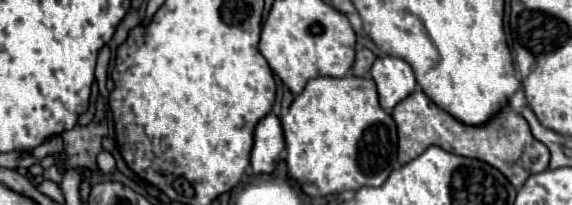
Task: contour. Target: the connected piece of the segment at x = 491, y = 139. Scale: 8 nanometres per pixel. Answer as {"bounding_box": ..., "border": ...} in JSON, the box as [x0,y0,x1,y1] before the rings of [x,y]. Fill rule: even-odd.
{"bounding_box":[393,88,549,188],"border":[[[417,88],[413,94],[409,94],[405,100],[401,100],[393,108],[393,120],[397,124],[397,138],[399,138],[399,162],[407,164],[419,154],[423,154],[429,146],[439,146],[451,154],[467,156],[467,158],[477,158],[493,168],[499,168],[503,176],[515,186],[521,188],[523,182],[537,172],[547,170],[549,166],[549,150],[545,144],[533,138],[529,124],[525,118],[515,114],[511,108],[501,110],[491,122],[483,126],[467,126],[455,120],[451,114],[435,106],[429,96]],[[419,142],[419,146],[417,146]]]}

